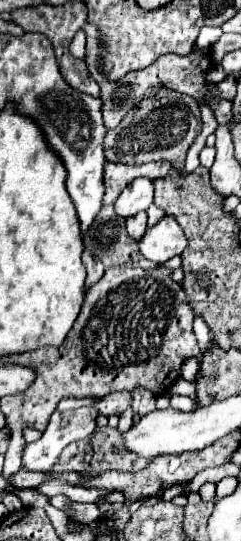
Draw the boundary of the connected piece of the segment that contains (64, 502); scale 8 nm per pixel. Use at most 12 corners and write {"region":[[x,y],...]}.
{"region":[[65,495],[50,503],[86,525],[100,517],[95,504],[74,502]]}

